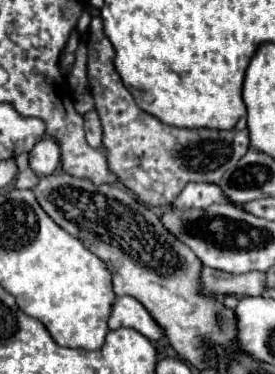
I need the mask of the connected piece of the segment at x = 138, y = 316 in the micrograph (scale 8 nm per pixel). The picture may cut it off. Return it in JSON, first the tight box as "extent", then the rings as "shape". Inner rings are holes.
{"extent":[108,297,164,341],"shape":[[[118,297],[112,315],[108,321],[110,329],[120,329],[120,327],[130,327],[148,337],[150,341],[158,341],[164,335],[164,329],[154,321],[154,317],[146,311],[146,307],[136,301],[134,297]]]}

